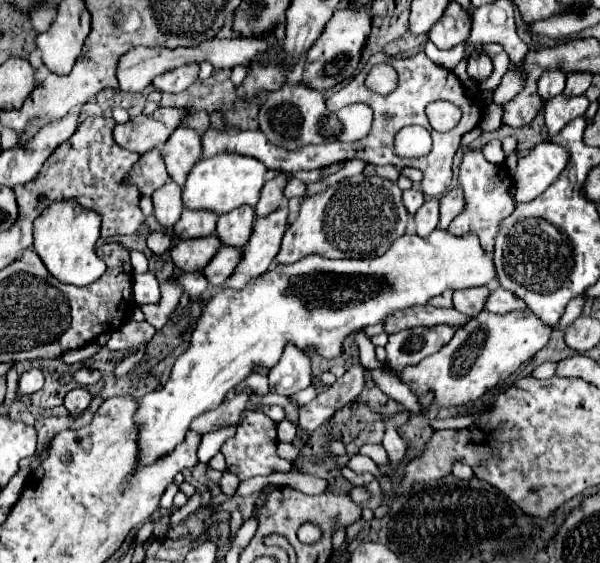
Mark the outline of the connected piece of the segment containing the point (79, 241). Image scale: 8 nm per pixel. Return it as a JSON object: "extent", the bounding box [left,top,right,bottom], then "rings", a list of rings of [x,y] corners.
{"extent":[33,199,106,287],"rings":[[[64,199],[64,203],[54,203],[44,209],[35,220],[33,227],[33,250],[44,261],[46,269],[62,283],[84,287],[100,279],[106,271],[102,259],[96,257],[96,241],[100,237],[100,215],[96,211],[86,211],[80,203]]]}

